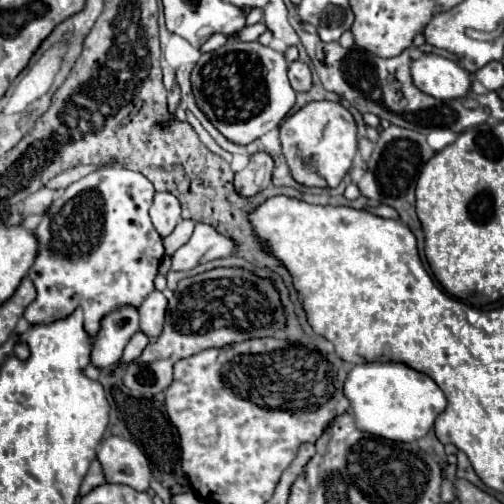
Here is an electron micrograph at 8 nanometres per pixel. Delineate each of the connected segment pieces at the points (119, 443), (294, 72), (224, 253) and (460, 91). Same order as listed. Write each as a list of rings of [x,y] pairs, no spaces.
[[[119,436],[105,438],[97,448],[97,460],[103,466],[107,482],[127,484],[135,490],[149,488],[149,460],[131,440]]]
[[[295,60],[289,64],[289,82],[295,92],[311,90],[311,70],[305,62]]]
[[[199,222],[195,226],[195,232],[191,236],[191,240],[187,244],[183,244],[171,258],[171,270],[191,270],[195,268],[197,264],[205,264],[205,262],[211,262],[211,260],[217,260],[217,258],[227,258],[231,256],[233,252],[237,250],[237,242],[231,240],[231,238],[223,238],[223,234],[219,234],[213,226],[207,226],[203,222]]]
[[[437,54],[413,60],[411,76],[421,92],[439,100],[463,98],[471,90],[471,74],[457,62]]]

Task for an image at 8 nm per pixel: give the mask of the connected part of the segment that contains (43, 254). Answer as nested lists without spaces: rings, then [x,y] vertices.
[[[119,166],[97,168],[89,176],[65,188],[63,196],[57,198],[43,214],[43,220],[35,232],[39,246],[35,262],[29,268],[29,278],[37,288],[37,298],[25,310],[27,324],[55,322],[55,318],[67,318],[71,310],[81,308],[85,316],[87,336],[95,340],[101,328],[101,320],[109,312],[123,306],[133,306],[135,310],[139,310],[141,302],[153,292],[153,280],[165,256],[161,236],[157,234],[149,218],[153,194],[155,188],[143,174]]]

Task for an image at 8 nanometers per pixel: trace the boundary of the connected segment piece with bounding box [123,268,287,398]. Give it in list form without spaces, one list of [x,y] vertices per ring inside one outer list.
[[[213,268],[191,278],[183,278],[175,290],[177,308],[167,314],[165,328],[157,342],[127,366],[123,382],[133,396],[153,396],[171,384],[173,364],[205,348],[221,348],[249,338],[275,336],[287,328],[285,308],[273,280],[259,278],[245,268]]]

